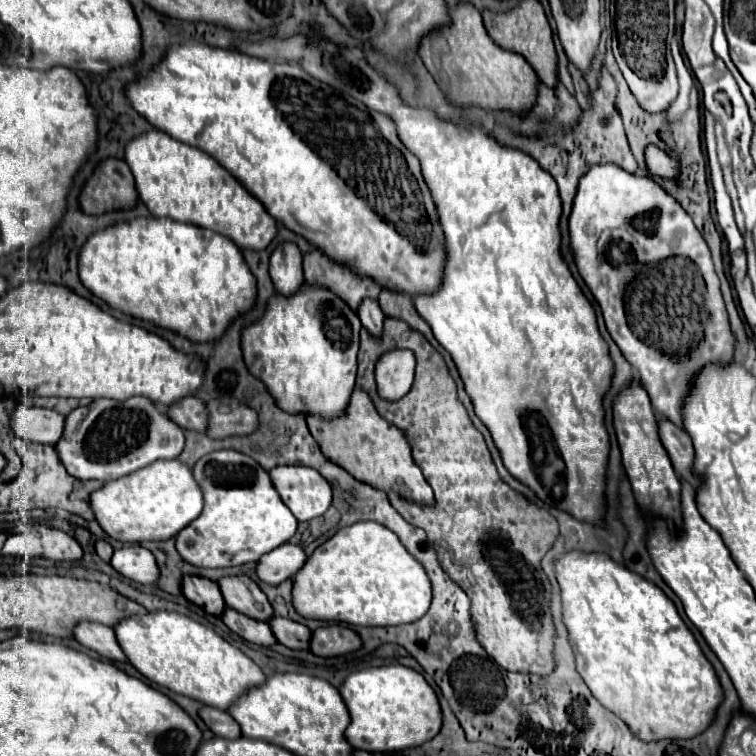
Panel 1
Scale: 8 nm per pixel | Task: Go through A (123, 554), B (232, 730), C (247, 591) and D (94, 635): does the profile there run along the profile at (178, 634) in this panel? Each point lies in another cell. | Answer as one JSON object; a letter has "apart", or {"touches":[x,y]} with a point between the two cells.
{"A":"apart","B":{"touches":[216,707]},"C":"apart","D":{"touches":[119,645]}}

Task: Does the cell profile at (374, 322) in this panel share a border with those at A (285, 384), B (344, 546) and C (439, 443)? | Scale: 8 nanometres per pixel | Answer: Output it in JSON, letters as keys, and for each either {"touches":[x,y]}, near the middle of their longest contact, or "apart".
{"A":{"touches":[359,319]},"B":"apart","C":{"touches":[374,334]}}

